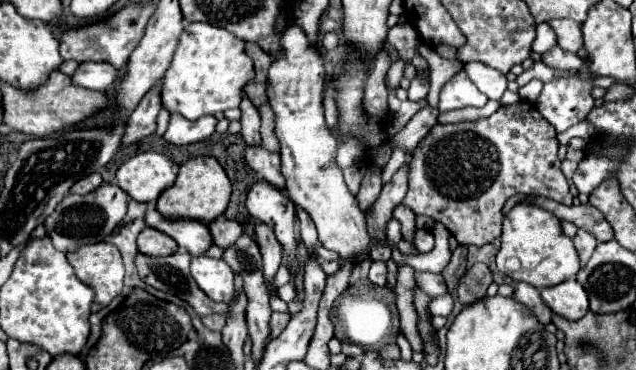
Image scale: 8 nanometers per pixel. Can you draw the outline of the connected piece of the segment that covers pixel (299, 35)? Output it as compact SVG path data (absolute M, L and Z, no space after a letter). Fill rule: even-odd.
M290 23L280 37L282 53L274 57L268 69L268 103L274 109L274 133L280 141L282 175L286 179L288 197L302 207L316 223L318 239L326 249L338 251L340 259L362 263L370 237L366 231L366 217L360 211L356 197L348 191L342 169L336 165L336 137L324 119L324 81L326 69L316 45L310 43L306 31Z

